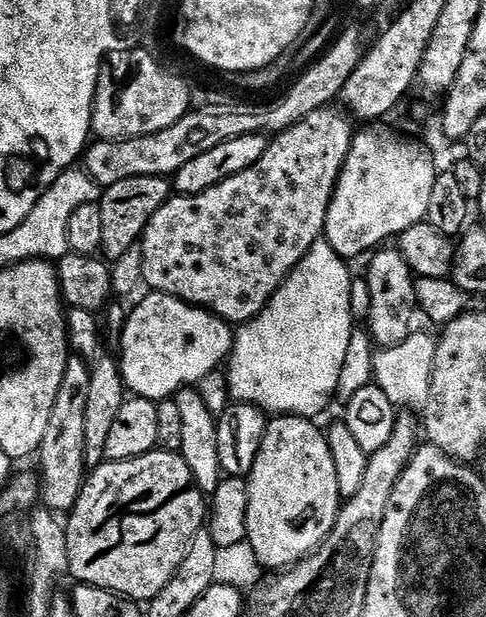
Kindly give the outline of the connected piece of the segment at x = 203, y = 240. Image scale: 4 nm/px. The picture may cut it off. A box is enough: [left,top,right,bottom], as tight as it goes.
[139,108,355,322]

